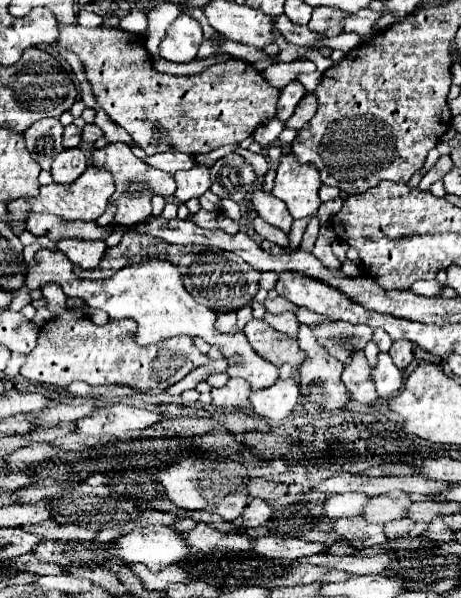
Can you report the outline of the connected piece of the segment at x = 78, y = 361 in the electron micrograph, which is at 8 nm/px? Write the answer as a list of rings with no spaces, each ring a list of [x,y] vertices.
[[[67,309],[41,327],[37,347],[27,355],[21,375],[39,385],[67,387],[73,381],[83,381],[93,387],[127,385],[143,393],[159,393],[181,381],[189,371],[209,361],[199,353],[191,337],[177,337],[141,347],[133,341],[136,330],[137,323],[131,318],[95,325],[81,309]]]

